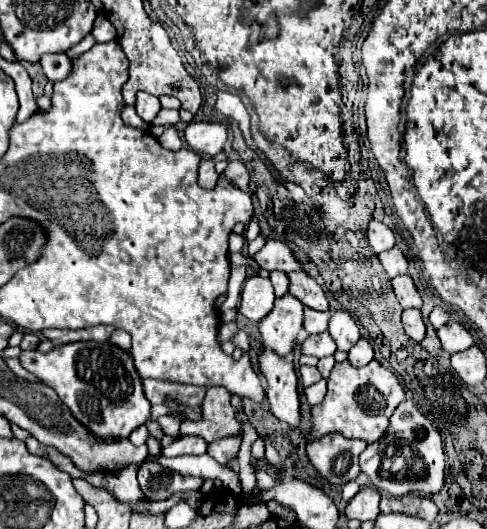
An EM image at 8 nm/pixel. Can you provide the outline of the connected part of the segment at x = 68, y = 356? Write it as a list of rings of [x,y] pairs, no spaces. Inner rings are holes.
[[[72,342],[54,346],[46,354],[24,350],[20,362],[28,372],[54,388],[60,400],[90,432],[100,438],[128,438],[134,428],[148,422],[150,402],[144,396],[142,378],[136,376],[136,368],[124,372],[124,364],[128,364],[124,356],[128,356],[128,352],[122,352],[120,346],[116,348],[112,342]]]

